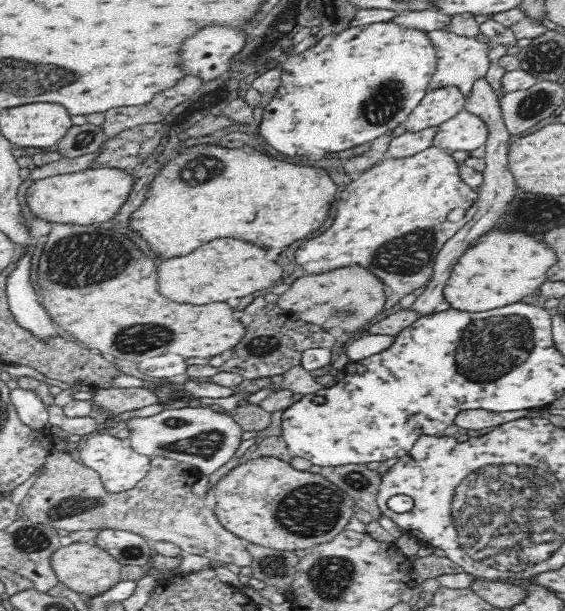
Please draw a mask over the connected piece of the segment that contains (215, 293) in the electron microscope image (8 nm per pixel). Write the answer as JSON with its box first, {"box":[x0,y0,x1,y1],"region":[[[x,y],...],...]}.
{"box":[157,239,282,305],"region":[[[215,239],[185,257],[163,261],[157,269],[159,293],[175,303],[189,305],[219,303],[231,297],[239,299],[271,287],[282,277],[281,267],[275,261],[267,261],[263,249],[237,239]]]}

